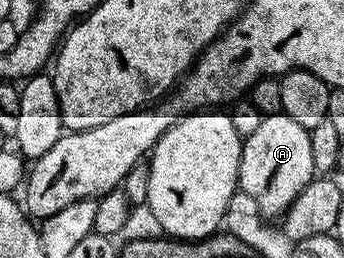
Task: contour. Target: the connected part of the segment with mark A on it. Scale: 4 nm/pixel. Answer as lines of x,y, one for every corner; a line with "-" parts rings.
281,113
265,116
260,129
256,129
256,133
252,133
252,137
242,140
238,185
242,193
249,195
256,201
263,216
285,216
287,209
293,205
298,194
310,184
315,175
316,172
312,165
310,132
304,129
304,125
296,125
296,121
292,121
292,117

